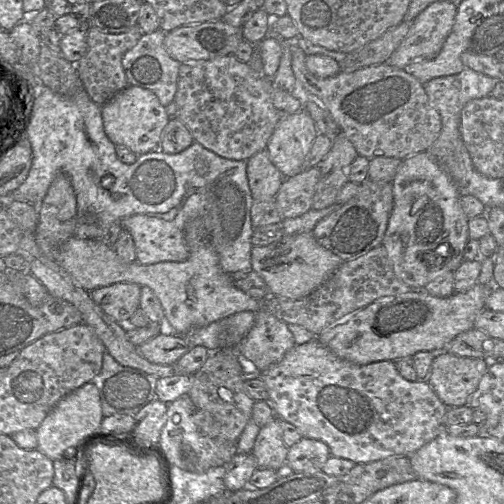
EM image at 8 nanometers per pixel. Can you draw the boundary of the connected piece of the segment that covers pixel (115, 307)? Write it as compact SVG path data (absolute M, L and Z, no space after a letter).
M118 282L96 288L90 295L105 314L126 325L139 307L140 292L141 286L137 284Z

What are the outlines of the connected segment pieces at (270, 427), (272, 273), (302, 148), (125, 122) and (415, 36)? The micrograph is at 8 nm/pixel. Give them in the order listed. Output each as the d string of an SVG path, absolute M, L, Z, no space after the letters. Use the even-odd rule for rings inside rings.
M274 416L267 425L260 429L251 451L258 469L277 471L286 463L289 448L282 439L281 421Z
M312 232L284 235L267 246L252 246L251 268L266 283L270 296L300 299L326 282L343 261L330 250L322 247Z
M305 109L280 120L266 151L284 178L304 170L306 156L317 135L315 122Z
M127 86L101 106L103 128L114 145L127 147L134 154L142 155L158 148L161 133L169 121L165 107L150 90Z
M453 1L431 3L413 20L407 36L385 63L404 69L415 61L435 58L451 33L458 4Z

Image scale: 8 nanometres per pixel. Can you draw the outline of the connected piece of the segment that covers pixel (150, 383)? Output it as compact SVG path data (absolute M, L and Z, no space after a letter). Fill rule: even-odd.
M106 351L102 356L100 372L92 379L97 387L103 417L112 415L129 415L134 417L143 407L156 399L156 384L159 378L140 370L122 366Z

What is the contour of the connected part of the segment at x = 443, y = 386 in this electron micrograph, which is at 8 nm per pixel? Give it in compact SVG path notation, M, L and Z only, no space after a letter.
M448 352L433 353L427 383L448 408L466 406L488 370L486 360L461 357Z

